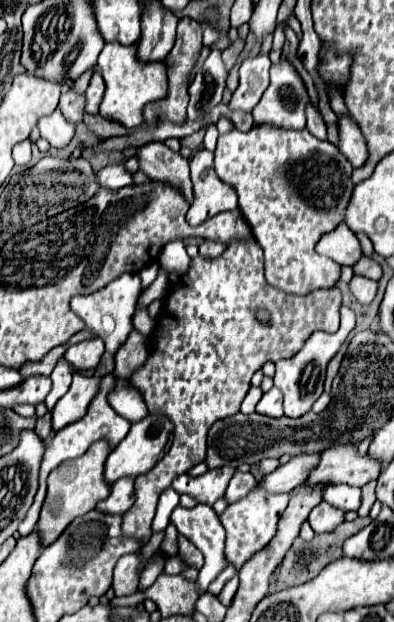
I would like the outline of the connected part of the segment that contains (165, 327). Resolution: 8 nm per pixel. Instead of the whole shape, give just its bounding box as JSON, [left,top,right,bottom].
[122,241,340,545]

